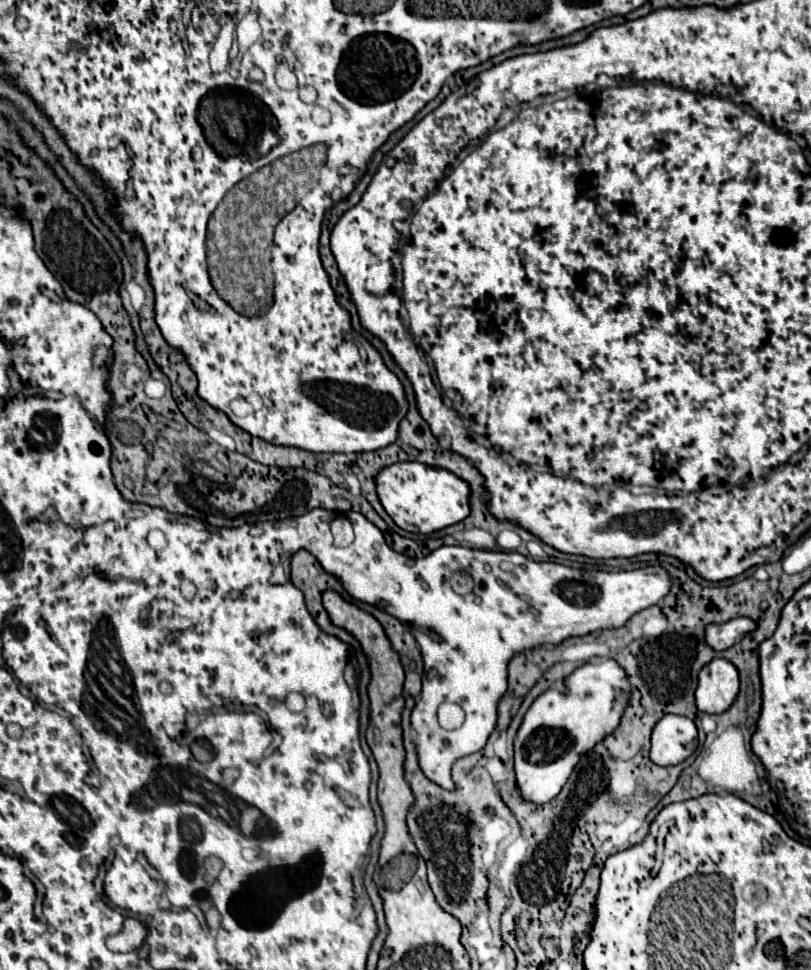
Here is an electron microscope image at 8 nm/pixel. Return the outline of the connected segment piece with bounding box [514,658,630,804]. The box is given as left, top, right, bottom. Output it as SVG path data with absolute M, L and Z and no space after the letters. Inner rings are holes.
M592 660L564 678L564 690L542 692L518 728L514 740L514 772L520 796L532 804L546 804L556 798L580 756L594 748L620 722L628 704L630 684L616 660Z

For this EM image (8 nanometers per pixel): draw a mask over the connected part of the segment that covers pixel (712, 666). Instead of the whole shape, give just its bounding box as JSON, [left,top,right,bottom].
[696,658,740,714]

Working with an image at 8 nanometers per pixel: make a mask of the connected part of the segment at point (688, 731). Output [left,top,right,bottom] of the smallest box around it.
[650,714,698,766]

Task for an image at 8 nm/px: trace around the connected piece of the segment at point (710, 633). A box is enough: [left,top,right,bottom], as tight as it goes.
[704,618,756,652]

